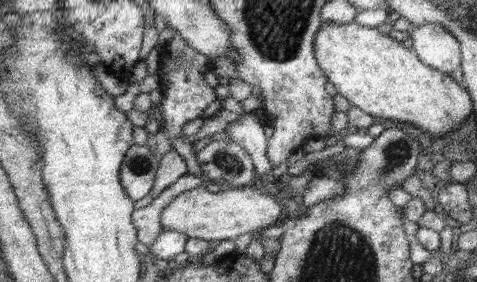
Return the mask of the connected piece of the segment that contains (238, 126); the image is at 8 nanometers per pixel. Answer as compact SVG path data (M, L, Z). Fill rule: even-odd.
M243 113L235 122L229 123L223 131L231 142L237 143L251 156L256 176L264 178L270 174L273 165L265 150L265 133L253 113Z

